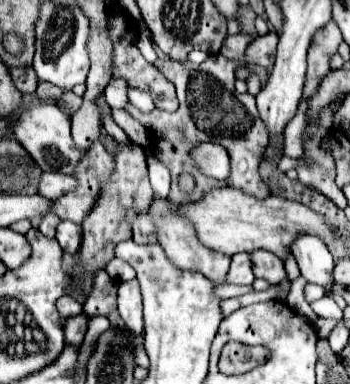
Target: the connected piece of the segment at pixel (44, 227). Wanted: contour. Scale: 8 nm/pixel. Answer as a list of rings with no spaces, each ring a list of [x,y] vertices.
[[[48,213],[48,215],[44,215],[42,217],[42,223],[40,223],[40,233],[42,235],[46,235],[46,237],[54,237],[56,235],[56,227],[58,227],[58,223],[60,223],[60,219],[56,219],[52,213]]]

